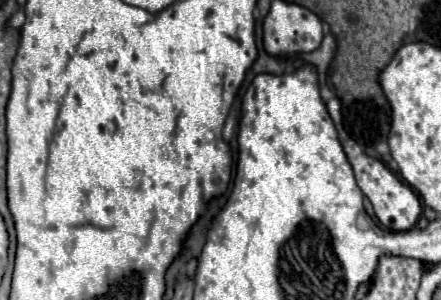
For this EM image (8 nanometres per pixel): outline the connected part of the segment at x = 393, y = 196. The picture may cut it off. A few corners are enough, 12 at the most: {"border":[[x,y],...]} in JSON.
{"border":[[328,100],[356,184],[384,228],[410,230],[422,212],[408,184],[366,156]]}

